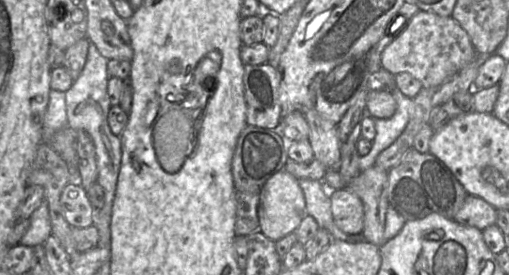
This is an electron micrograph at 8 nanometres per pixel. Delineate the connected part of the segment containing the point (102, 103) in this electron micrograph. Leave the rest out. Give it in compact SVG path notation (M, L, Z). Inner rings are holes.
M90 42L85 65L71 87L66 91L51 89L43 119L42 142L49 141L58 130L69 126L74 131L83 130L92 139L98 169L97 182L104 190L104 205L99 211L93 209L93 225L99 233L99 247L110 250L110 224L113 200L122 157L121 138L115 135L108 124L110 104L107 86L109 73L108 59L102 56L94 43Z

